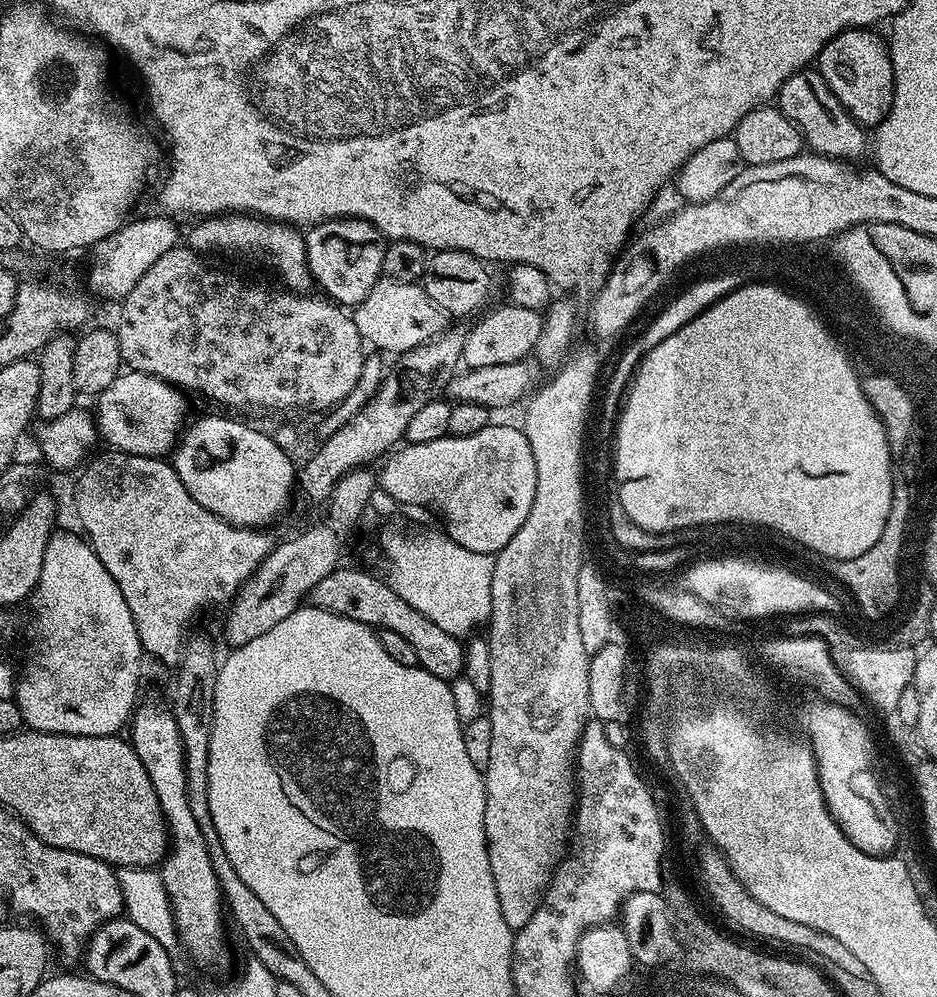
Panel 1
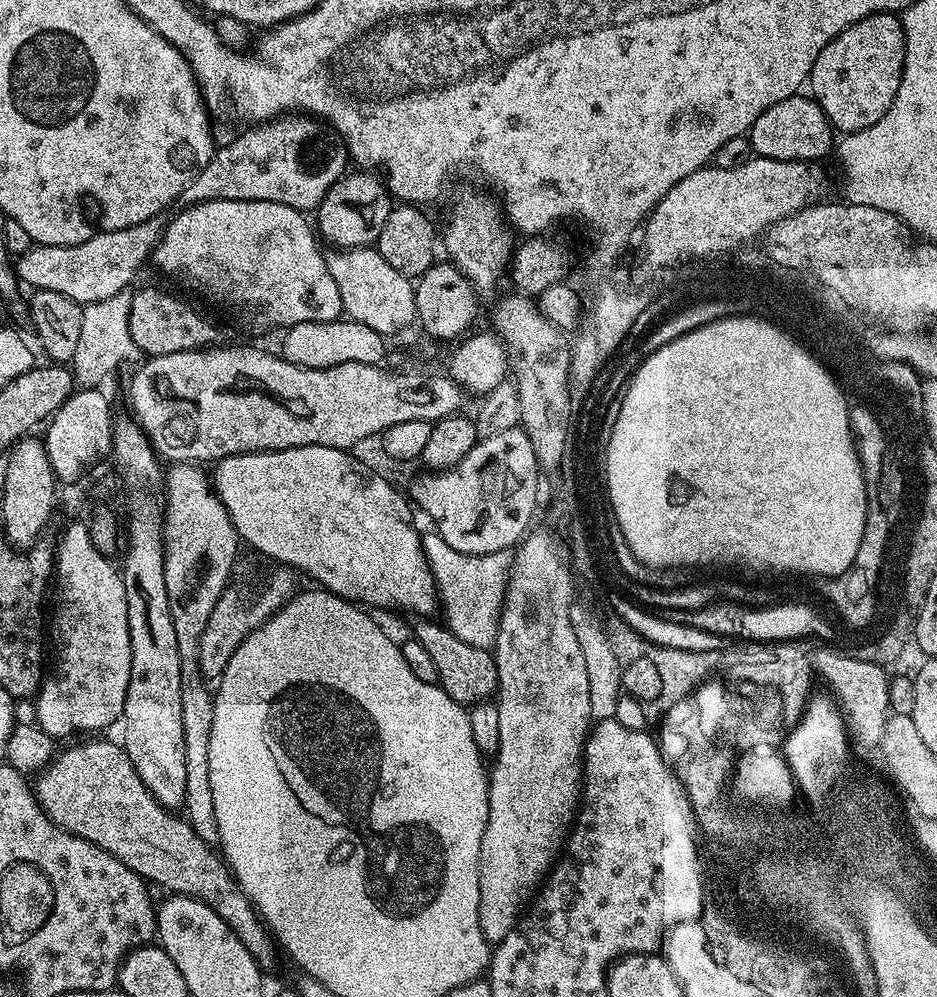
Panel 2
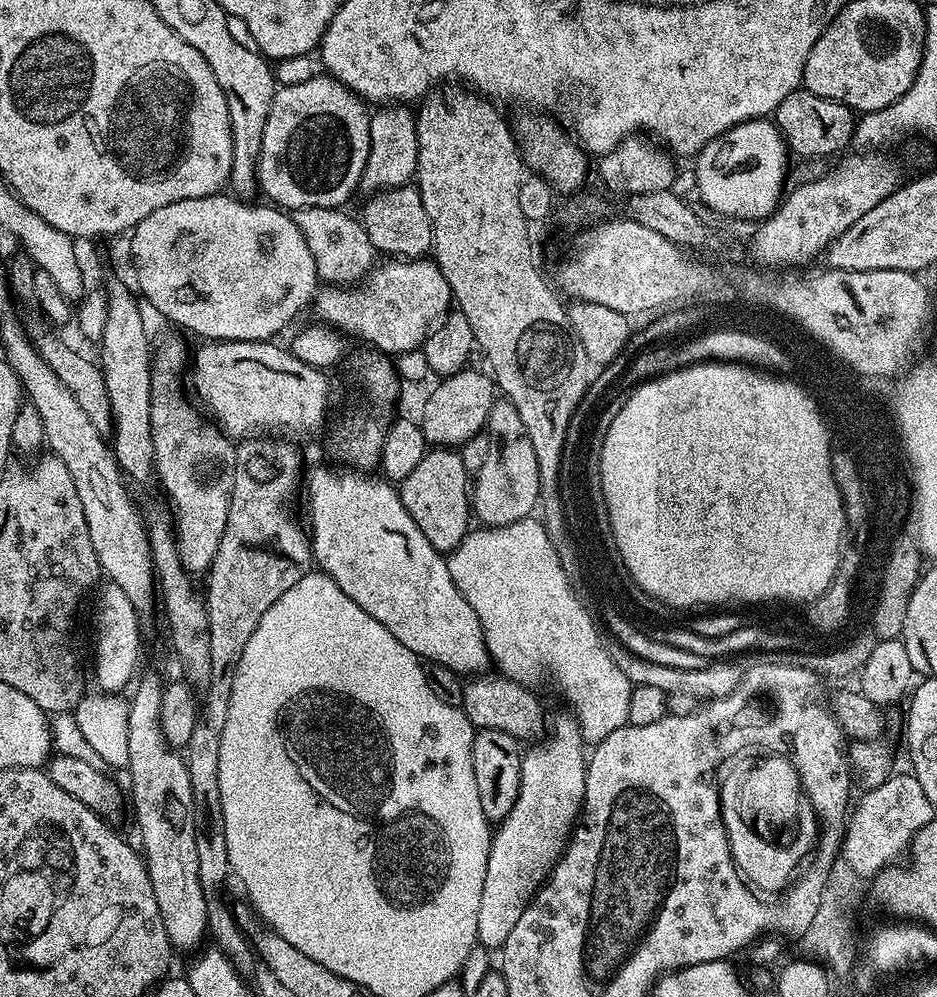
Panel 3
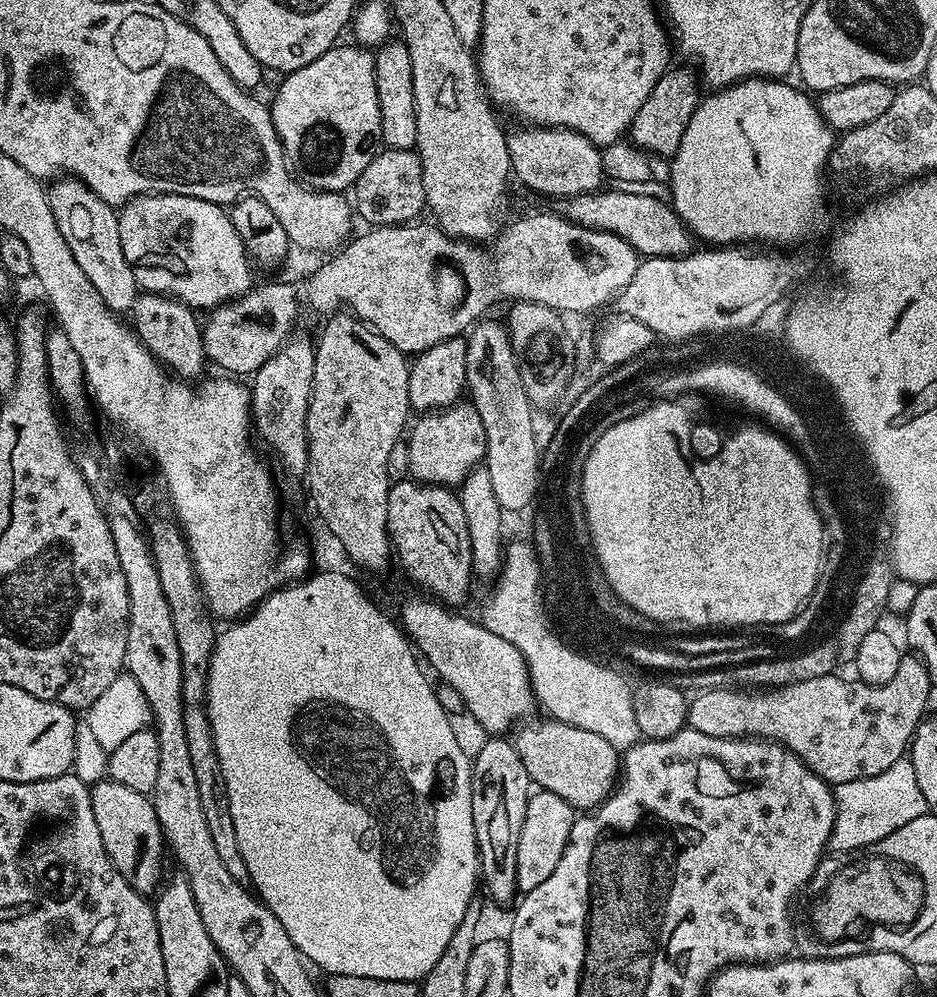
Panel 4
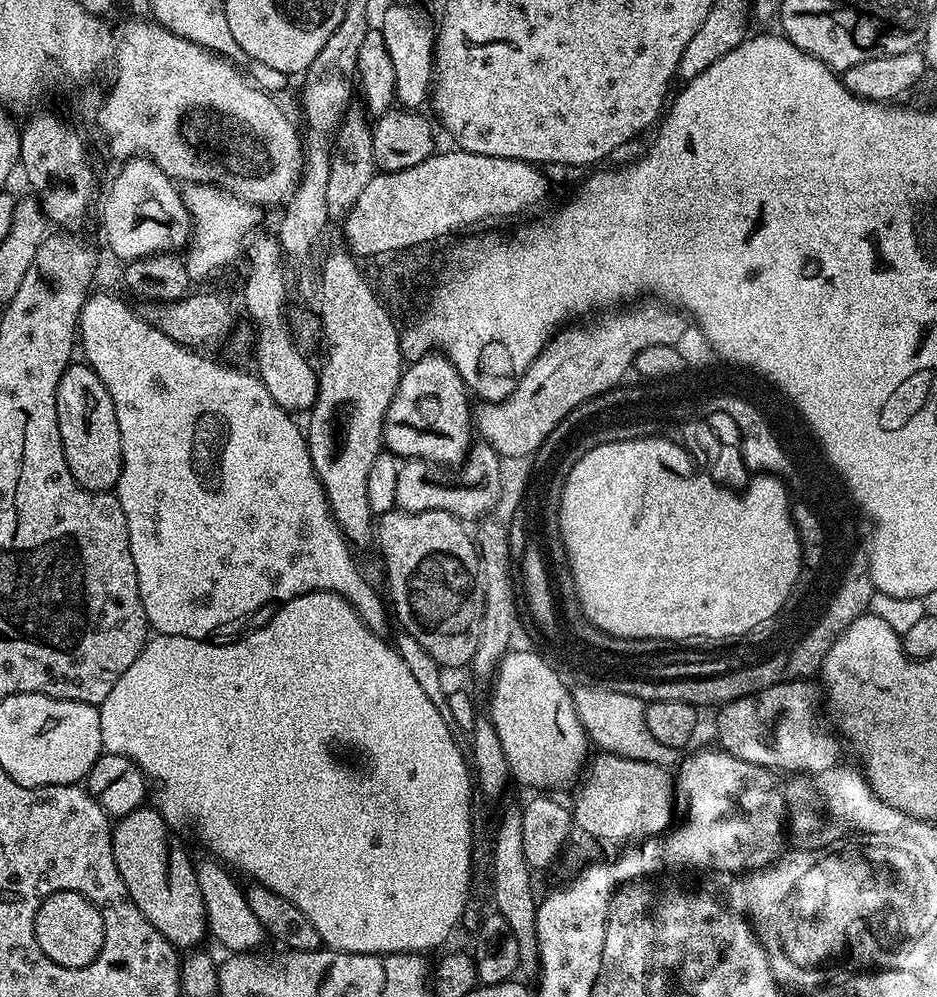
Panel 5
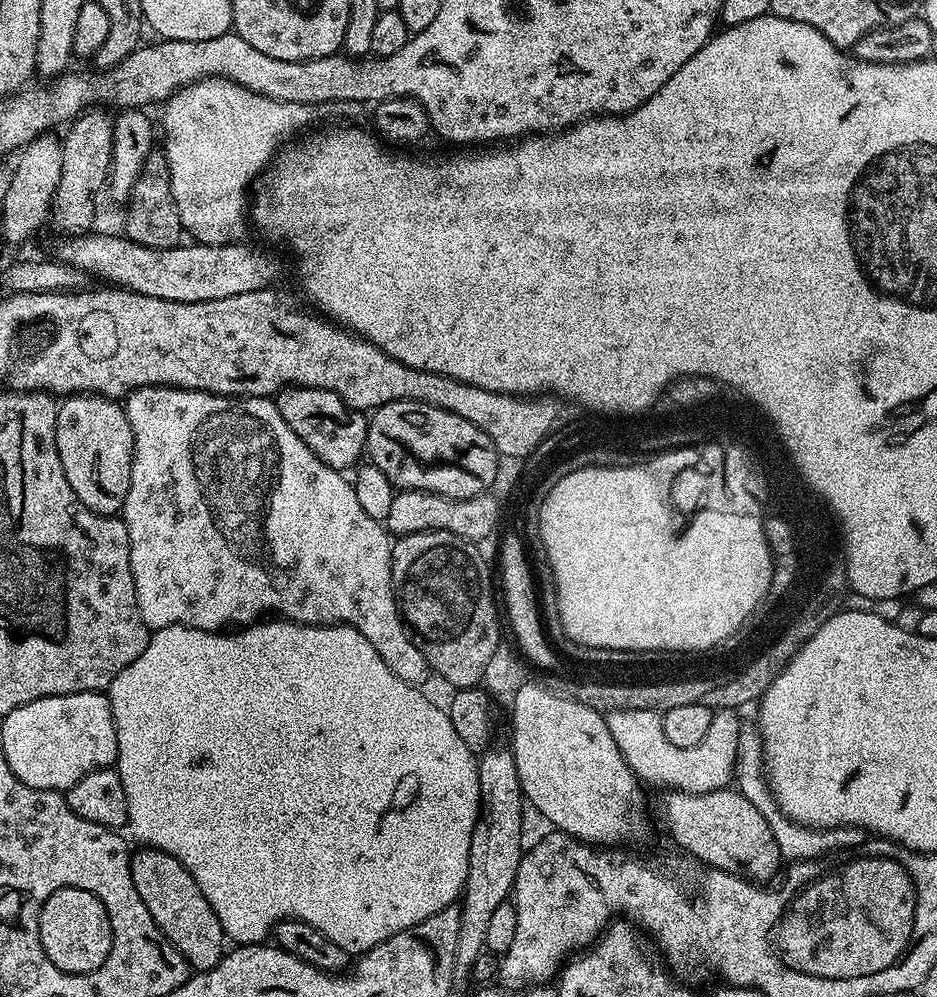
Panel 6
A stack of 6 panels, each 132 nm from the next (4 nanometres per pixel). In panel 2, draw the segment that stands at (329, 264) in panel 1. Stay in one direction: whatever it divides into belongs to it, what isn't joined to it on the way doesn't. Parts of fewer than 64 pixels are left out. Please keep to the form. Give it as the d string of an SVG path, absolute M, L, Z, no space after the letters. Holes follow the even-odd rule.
M356 170L353 176L345 175L326 194L326 198L322 198L320 207L314 212L314 224L319 235L332 243L333 249L367 248L375 245L378 234L382 234L382 226L386 226L386 218L393 207L394 200L387 183L375 171Z

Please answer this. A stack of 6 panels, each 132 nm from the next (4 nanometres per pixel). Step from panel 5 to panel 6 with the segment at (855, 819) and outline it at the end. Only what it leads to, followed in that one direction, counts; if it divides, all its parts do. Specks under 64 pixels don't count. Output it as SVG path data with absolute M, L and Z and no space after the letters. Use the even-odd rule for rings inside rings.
M741 723L738 734L738 754L734 762L734 787L742 793L749 802L758 806L762 818L770 822L770 830L774 834L774 842L778 842L778 850L785 861L816 860L820 856L833 855L837 850L851 850L861 843L862 832L858 828L807 828L794 822L776 804L772 787L768 784L768 777L764 770L764 757L759 751L752 752L752 740L757 739L758 728L755 723Z

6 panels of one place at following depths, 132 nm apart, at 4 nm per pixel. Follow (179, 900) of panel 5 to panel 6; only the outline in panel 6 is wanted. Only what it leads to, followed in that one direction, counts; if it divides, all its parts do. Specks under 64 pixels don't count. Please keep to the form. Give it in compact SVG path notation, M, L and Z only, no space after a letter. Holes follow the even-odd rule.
M145 848L138 851L131 855L131 877L155 924L193 971L208 972L213 969L226 951L226 937L216 913L202 890L198 889L193 875L164 851Z

